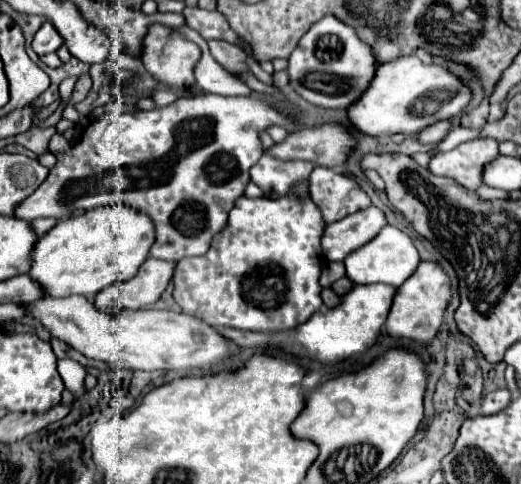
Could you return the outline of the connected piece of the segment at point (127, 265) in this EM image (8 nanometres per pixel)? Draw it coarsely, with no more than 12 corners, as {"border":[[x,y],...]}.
{"border":[[123,203],[59,221],[29,275],[51,297],[131,279],[155,227]]}

